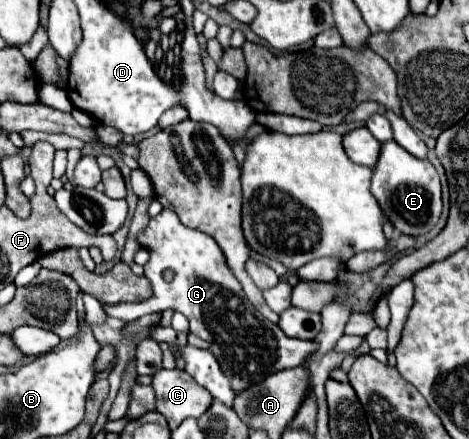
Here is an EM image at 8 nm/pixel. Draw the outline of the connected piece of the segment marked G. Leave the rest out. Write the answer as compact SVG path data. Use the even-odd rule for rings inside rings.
M168 208L150 220L148 228L138 236L138 240L150 252L144 274L152 282L154 294L152 298L136 304L112 306L102 302L102 308L108 316L130 322L144 314L162 312L168 308L182 312L190 320L190 332L210 344L210 352L218 360L222 372L228 376L236 394L258 384L258 380L266 380L266 376L272 376L274 372L304 364L306 356L314 352L312 340L288 338L276 324L266 320L250 304L250 300L246 300L238 278L230 272L226 258L212 236L186 228ZM166 270L174 272L170 282L164 280Z

